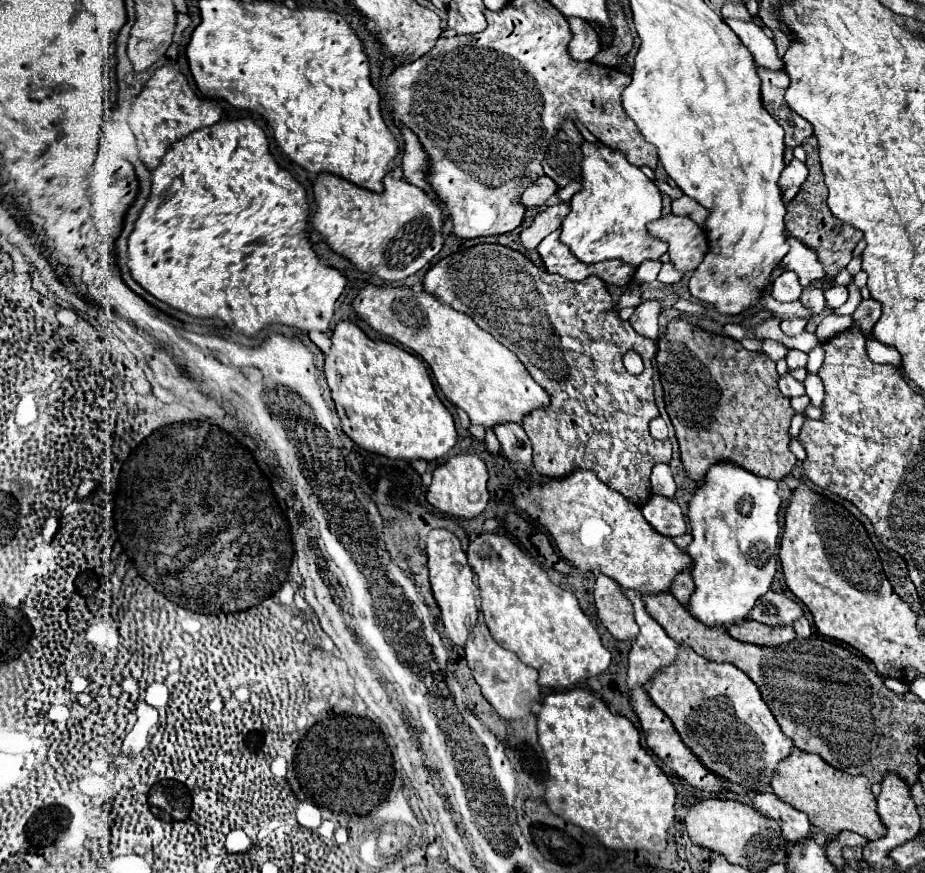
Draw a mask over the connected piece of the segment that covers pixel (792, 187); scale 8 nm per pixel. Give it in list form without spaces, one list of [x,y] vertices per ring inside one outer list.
[[[794,159],[790,165],[786,165],[786,169],[782,171],[782,177],[778,179],[778,187],[782,191],[782,197],[784,197],[784,203],[790,203],[794,199],[794,195],[798,193],[800,185],[804,183],[808,175],[808,169],[802,161]]]

